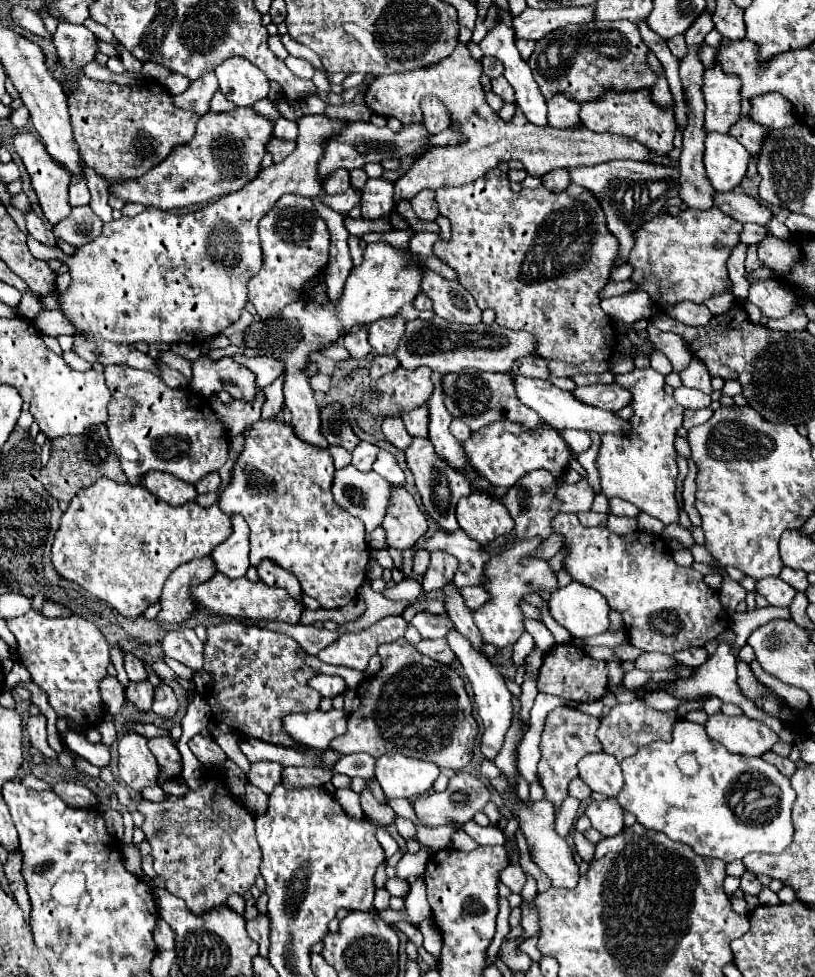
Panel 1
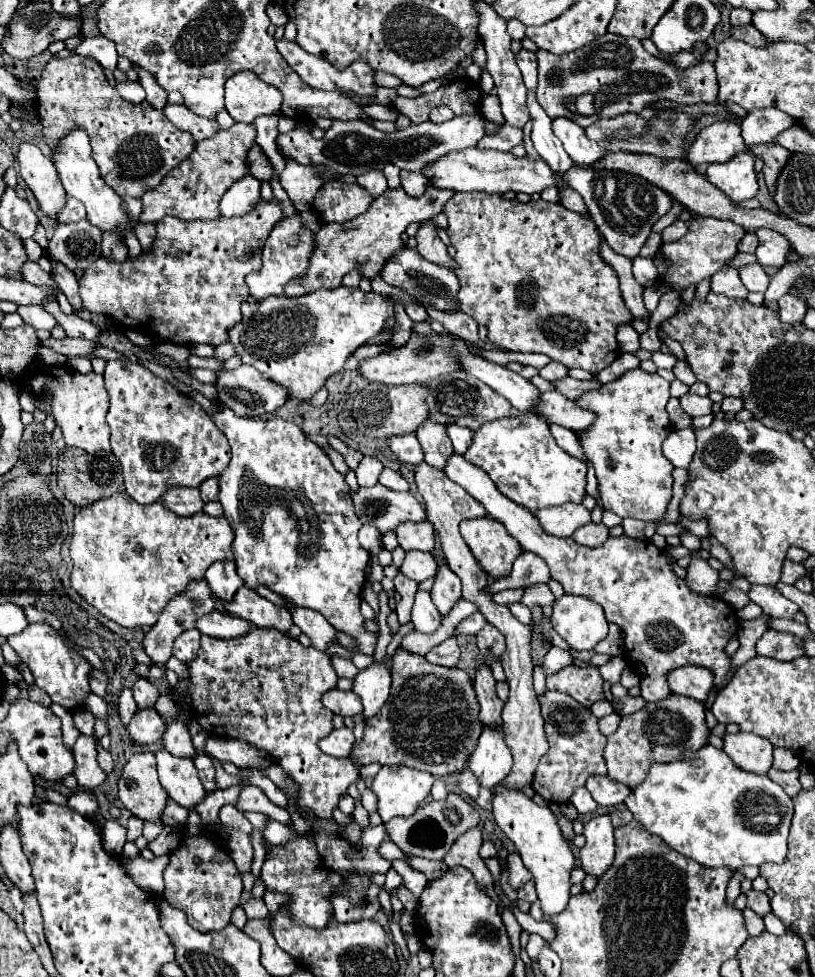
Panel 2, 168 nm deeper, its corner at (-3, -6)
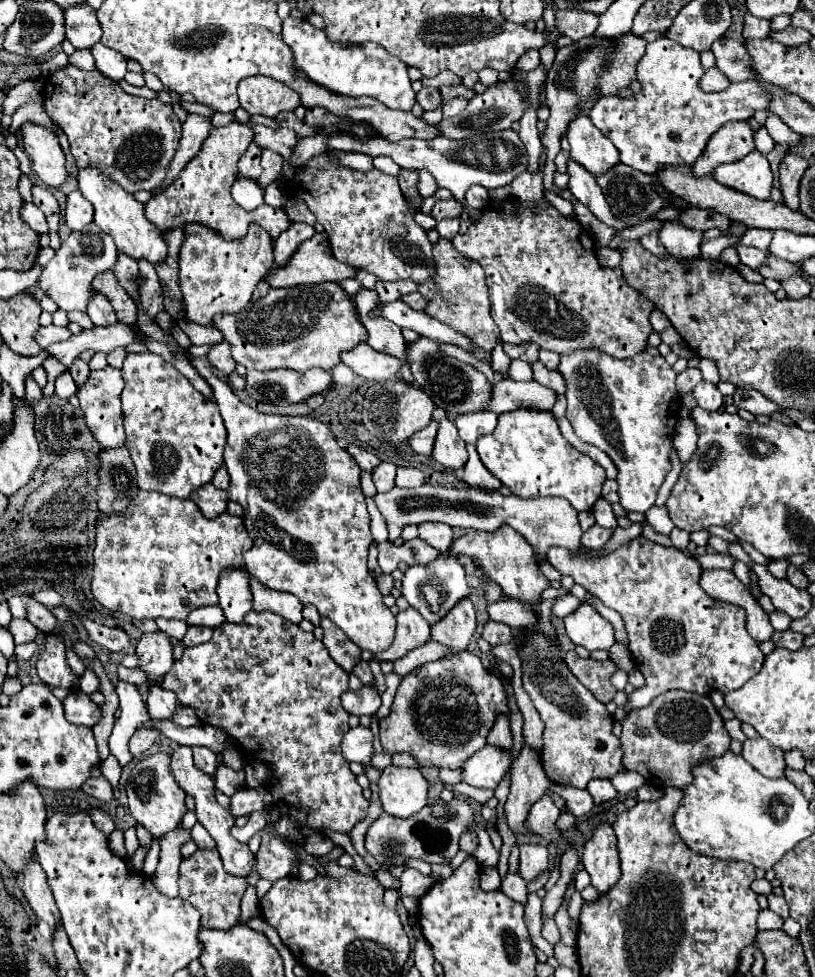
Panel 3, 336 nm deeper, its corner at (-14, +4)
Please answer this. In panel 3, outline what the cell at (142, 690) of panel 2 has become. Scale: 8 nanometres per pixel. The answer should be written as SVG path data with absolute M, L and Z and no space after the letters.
M153 685L149 689L147 707L149 707L151 719L171 719L177 707L177 697L175 693L169 693L167 689L163 689L161 685Z

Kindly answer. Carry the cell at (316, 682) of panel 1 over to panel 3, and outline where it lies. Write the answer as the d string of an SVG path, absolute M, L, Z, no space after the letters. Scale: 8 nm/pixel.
M361 687L359 691L343 691L343 697L341 697L341 703L345 707L347 713L353 713L353 715L373 715L377 713L377 709L381 707L381 695L377 693L375 687Z

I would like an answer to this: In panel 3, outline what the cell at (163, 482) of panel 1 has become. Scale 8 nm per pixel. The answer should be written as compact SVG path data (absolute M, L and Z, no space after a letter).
M207 483L207 485L201 485L199 489L195 489L195 493L191 493L189 499L201 509L201 513L205 517L213 519L213 517L217 517L217 515L221 515L225 511L227 491L217 489L211 483Z

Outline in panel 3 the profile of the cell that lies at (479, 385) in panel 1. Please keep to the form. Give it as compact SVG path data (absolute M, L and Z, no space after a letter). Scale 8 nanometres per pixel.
M419 337L415 343L407 347L407 359L411 363L411 373L417 381L417 385L435 401L439 409L445 409L451 419L455 419L461 413L475 413L487 407L487 401L491 401L491 389L493 383L477 371L475 367L461 363L453 357L445 357L433 339Z

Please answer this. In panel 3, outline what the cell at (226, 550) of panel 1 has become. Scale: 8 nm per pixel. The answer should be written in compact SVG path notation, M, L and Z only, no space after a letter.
M227 567L219 575L219 607L225 613L229 623L239 623L243 617L253 611L253 597L249 589L249 573L245 569Z

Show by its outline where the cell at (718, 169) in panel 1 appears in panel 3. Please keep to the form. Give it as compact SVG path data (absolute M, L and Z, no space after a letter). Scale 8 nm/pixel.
M751 151L739 161L719 165L719 169L715 169L715 179L721 185L733 187L757 199L769 199L769 191L773 187L769 161L759 151Z

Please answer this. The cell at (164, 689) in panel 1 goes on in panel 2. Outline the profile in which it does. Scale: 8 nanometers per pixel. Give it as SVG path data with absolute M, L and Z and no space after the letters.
M180 721L166 723L166 733L162 737L162 743L164 743L164 749L168 753L172 753L174 757L194 759L194 755L196 755L196 749L192 745L190 733L188 733L186 725L180 723Z

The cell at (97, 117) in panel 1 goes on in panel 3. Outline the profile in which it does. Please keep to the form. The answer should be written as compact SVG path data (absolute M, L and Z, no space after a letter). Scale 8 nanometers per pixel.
M67 63L45 81L45 109L67 135L77 167L93 165L129 193L157 189L167 175L181 137L181 121L173 105L129 95L111 79L87 81L87 75L91 73Z

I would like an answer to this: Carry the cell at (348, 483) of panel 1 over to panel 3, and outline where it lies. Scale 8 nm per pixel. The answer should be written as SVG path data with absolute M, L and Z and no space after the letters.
M421 485L419 489L401 489L393 487L387 493L375 495L375 505L387 521L389 539L395 541L401 537L405 525L419 525L425 521L439 521L451 527L465 527L465 529L479 529L479 531L495 531L497 527L511 525L519 531L541 555L547 555L551 545L561 545L567 549L579 547L581 539L581 525L577 521L575 509L563 497L537 497L537 499L521 499L515 495L503 497L499 493L483 493L479 489L463 489L463 487L433 487Z

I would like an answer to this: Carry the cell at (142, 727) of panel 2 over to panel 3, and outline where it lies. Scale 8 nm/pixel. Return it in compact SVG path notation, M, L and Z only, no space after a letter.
M141 727L133 733L131 741L129 741L129 751L133 757L141 757L157 739L161 737L161 733L157 729L151 727Z

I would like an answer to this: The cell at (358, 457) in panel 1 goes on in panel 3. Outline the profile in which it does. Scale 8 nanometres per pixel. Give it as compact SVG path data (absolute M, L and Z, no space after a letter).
M385 461L373 469L373 483L379 493L391 491L395 487L395 469L397 467L393 463L385 463Z

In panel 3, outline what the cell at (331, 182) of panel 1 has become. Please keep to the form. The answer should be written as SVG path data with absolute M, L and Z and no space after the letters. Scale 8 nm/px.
M323 153L319 157L313 157L305 167L299 167L293 179L285 183L285 191L289 197L297 197L305 201L307 207L315 213L317 221L329 233L333 253L339 261L365 269L383 281L411 279L417 285L421 285L423 281L435 277L435 259L431 253L433 243L427 239L425 229L415 225L413 211L407 207L407 201L395 177L385 175L377 169L371 169L367 173L345 169L345 167L339 167L333 159L329 159L327 153Z

